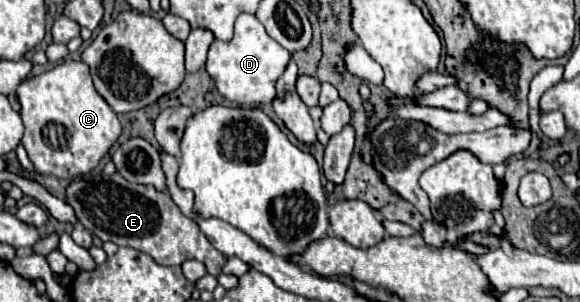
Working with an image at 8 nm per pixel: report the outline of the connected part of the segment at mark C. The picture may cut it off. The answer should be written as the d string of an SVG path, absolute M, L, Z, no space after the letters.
M62 62L40 76L26 78L16 94L22 104L22 144L38 174L52 174L64 180L88 174L108 154L122 132L116 112L94 90L90 70L84 62Z

